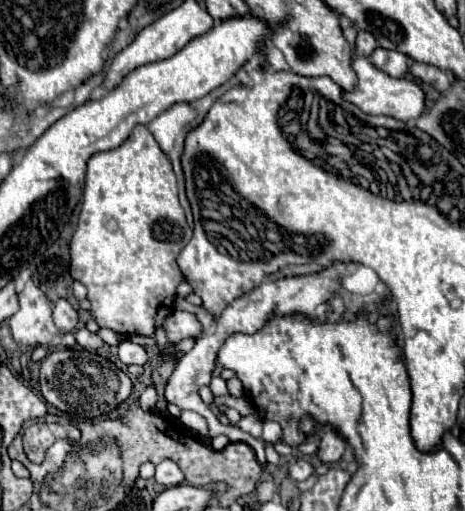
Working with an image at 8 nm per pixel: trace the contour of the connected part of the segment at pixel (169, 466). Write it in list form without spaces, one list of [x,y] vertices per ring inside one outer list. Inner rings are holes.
[[[165,459],[157,465],[157,473],[155,473],[155,481],[159,485],[165,485],[165,487],[173,487],[173,485],[179,485],[185,481],[185,475],[183,471],[177,467],[175,461],[171,459]]]

